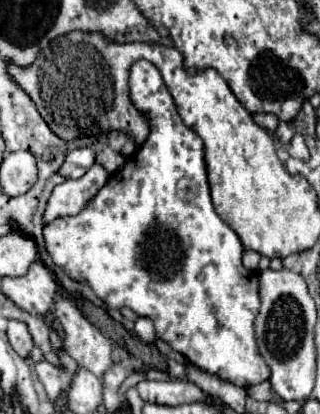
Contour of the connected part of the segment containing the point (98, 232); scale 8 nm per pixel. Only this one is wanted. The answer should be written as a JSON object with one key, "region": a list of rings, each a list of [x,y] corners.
{"region":[[[139,59],[133,67],[131,67],[131,77],[129,77],[129,87],[131,87],[131,101],[133,105],[139,109],[139,113],[143,117],[147,117],[149,121],[149,137],[147,141],[141,145],[141,149],[137,153],[133,153],[129,157],[129,161],[125,163],[125,167],[117,173],[113,173],[107,181],[107,185],[95,195],[95,199],[75,217],[61,217],[51,221],[49,225],[45,225],[43,235],[45,235],[45,243],[47,243],[47,251],[51,253],[53,261],[57,265],[61,265],[73,279],[77,281],[87,281],[93,291],[109,305],[115,309],[121,307],[131,307],[137,315],[149,317],[155,323],[155,331],[157,337],[161,337],[163,341],[167,341],[175,351],[179,351],[181,355],[185,355],[193,365],[197,365],[199,369],[217,375],[219,379],[231,381],[239,387],[249,387],[255,383],[263,383],[271,377],[271,369],[265,363],[265,359],[259,353],[257,347],[257,339],[255,339],[255,317],[259,313],[259,275],[257,271],[245,269],[241,263],[241,255],[243,255],[243,243],[239,239],[239,235],[215,213],[213,203],[211,203],[211,195],[209,195],[209,185],[207,185],[207,171],[205,171],[205,161],[203,161],[203,141],[199,139],[197,133],[193,133],[181,119],[171,93],[167,91],[161,73],[157,71],[157,67],[145,59]]]}

